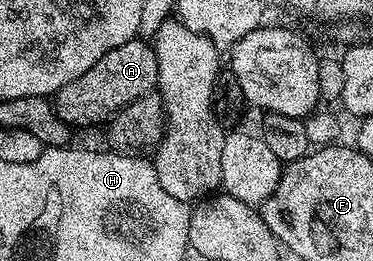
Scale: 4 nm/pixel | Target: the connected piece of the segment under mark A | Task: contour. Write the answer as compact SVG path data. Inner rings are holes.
M139 37L112 49L112 53L104 53L104 57L100 57L100 61L96 61L96 65L92 65L92 69L88 69L88 73L80 73L80 77L76 77L76 81L68 81L68 85L64 85L57 91L52 96L52 102L58 115L69 123L71 128L94 127L97 123L102 125L113 119L116 112L132 105L132 101L151 94L157 85L156 53L147 40Z

